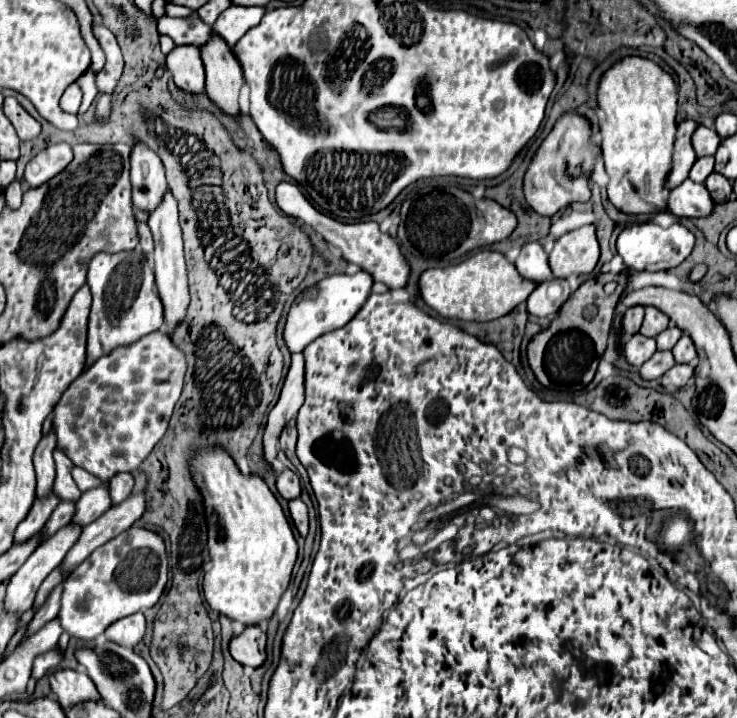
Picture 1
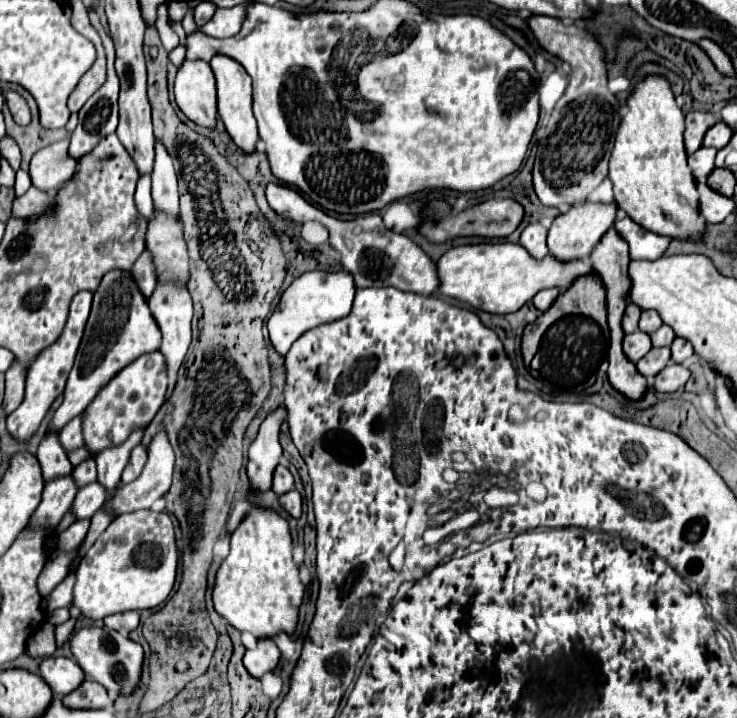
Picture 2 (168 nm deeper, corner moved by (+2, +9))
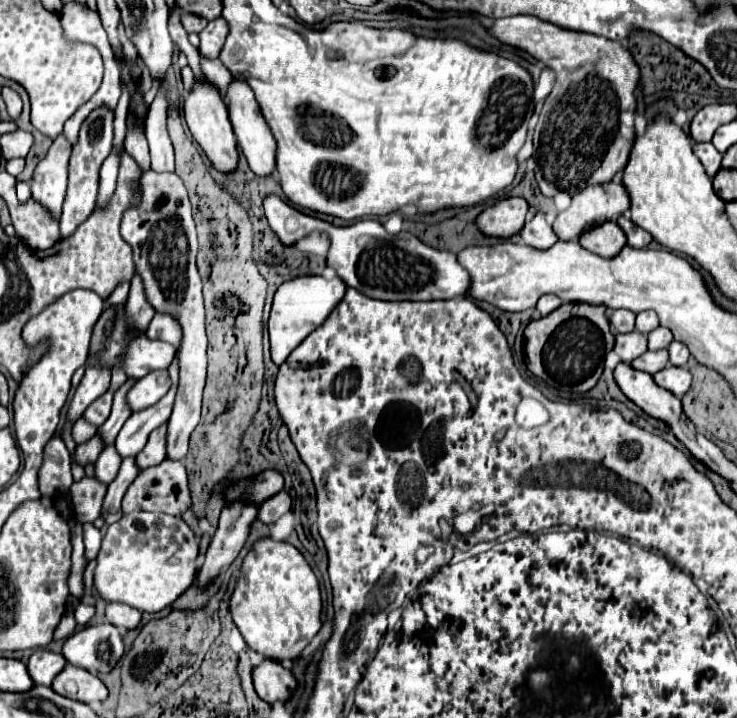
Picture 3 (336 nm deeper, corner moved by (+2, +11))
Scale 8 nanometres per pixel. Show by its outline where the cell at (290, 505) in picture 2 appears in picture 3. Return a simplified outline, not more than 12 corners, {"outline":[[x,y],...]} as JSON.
{"outline":[[287,491],[259,505],[257,519],[271,525],[291,511]]}

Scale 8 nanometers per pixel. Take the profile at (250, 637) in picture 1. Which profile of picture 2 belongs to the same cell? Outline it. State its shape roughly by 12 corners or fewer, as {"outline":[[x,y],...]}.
{"outline":[[271,639],[245,653],[251,677],[261,679],[277,667],[281,651]]}

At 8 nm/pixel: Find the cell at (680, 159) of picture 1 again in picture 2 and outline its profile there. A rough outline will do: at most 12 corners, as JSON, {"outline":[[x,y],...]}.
{"outline":[[711,111],[685,115],[685,149],[695,153],[717,123]]}

